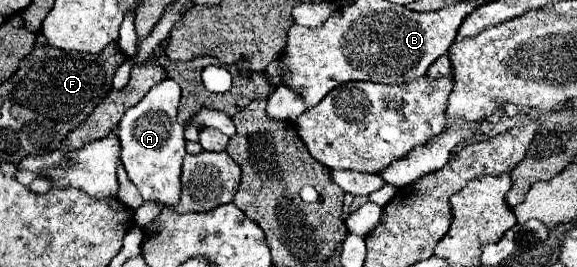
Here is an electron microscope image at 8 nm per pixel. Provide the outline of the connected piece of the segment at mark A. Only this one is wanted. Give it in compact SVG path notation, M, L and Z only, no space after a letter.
M167 78L153 86L153 90L149 90L137 106L129 108L119 122L117 134L123 146L121 162L145 202L173 206L181 198L181 162L187 152L183 126L177 122L179 98L179 84Z

